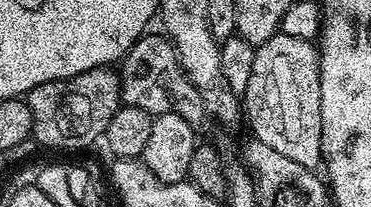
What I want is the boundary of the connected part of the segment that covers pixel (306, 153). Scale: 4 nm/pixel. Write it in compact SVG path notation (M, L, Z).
M277 33L256 47L254 69L242 96L242 115L262 145L316 169L322 163L320 52L310 39Z

